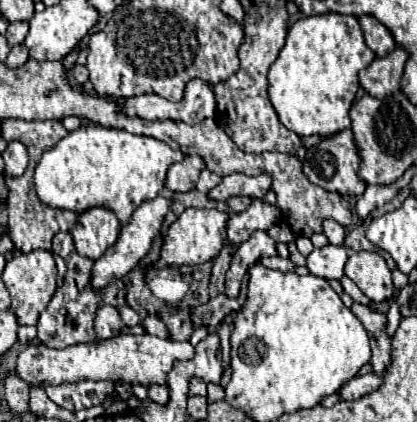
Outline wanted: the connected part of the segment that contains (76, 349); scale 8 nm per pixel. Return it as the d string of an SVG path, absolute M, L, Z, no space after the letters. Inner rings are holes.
M120 333L110 339L94 341L94 343L80 343L70 345L66 349L48 349L46 345L32 343L24 351L20 351L16 361L16 375L32 385L32 387L46 387L46 385L62 385L62 383L76 383L82 379L110 379L110 381L126 381L126 383L142 383L144 387L156 381L158 385L166 385L168 369L176 359L192 357L194 347L190 341L172 341L160 339L154 335L130 335Z

